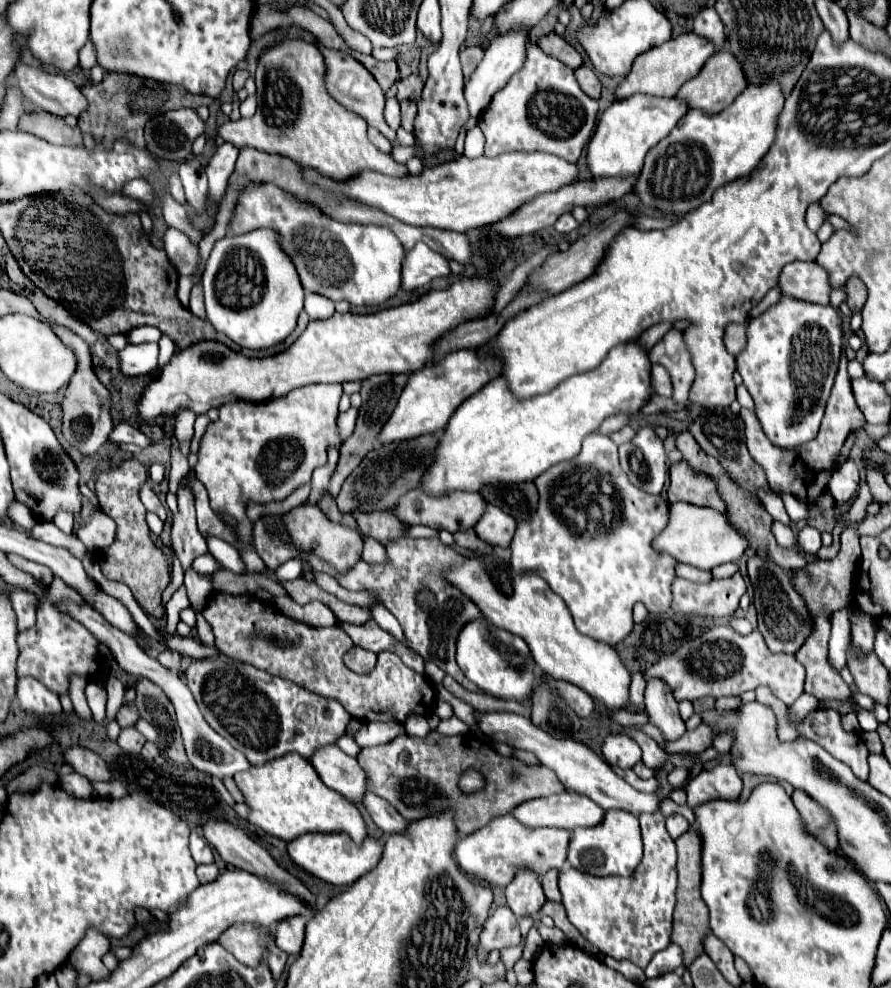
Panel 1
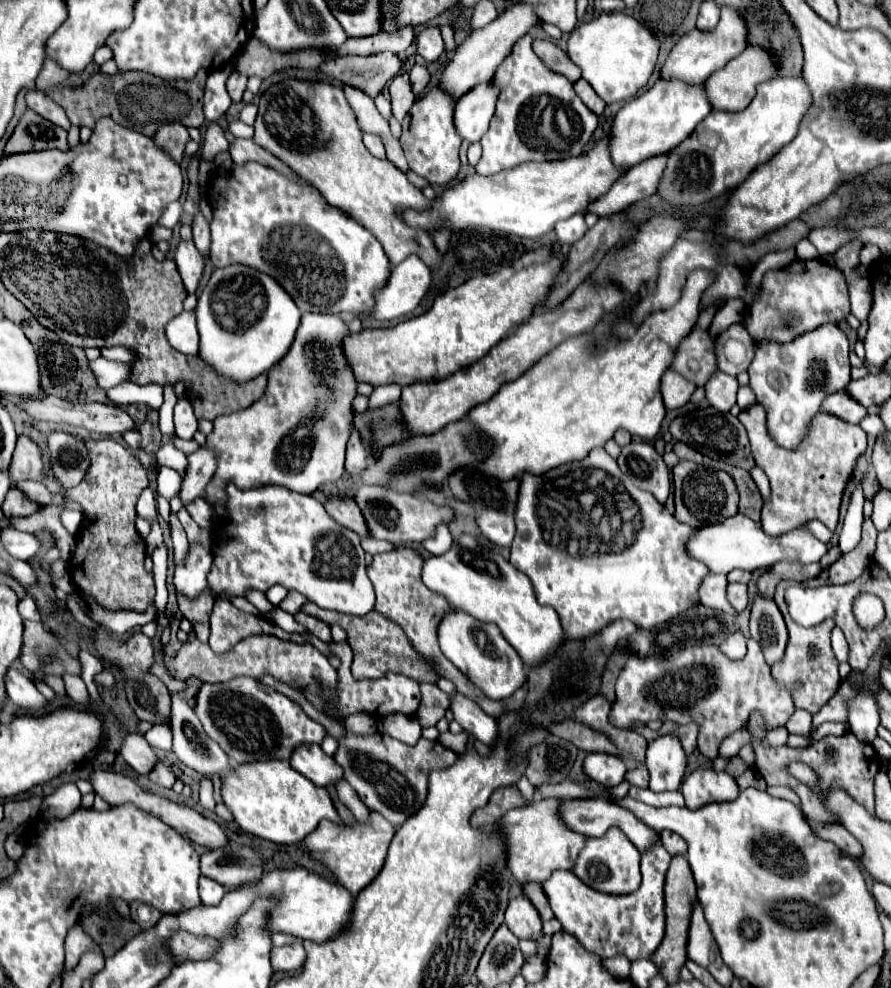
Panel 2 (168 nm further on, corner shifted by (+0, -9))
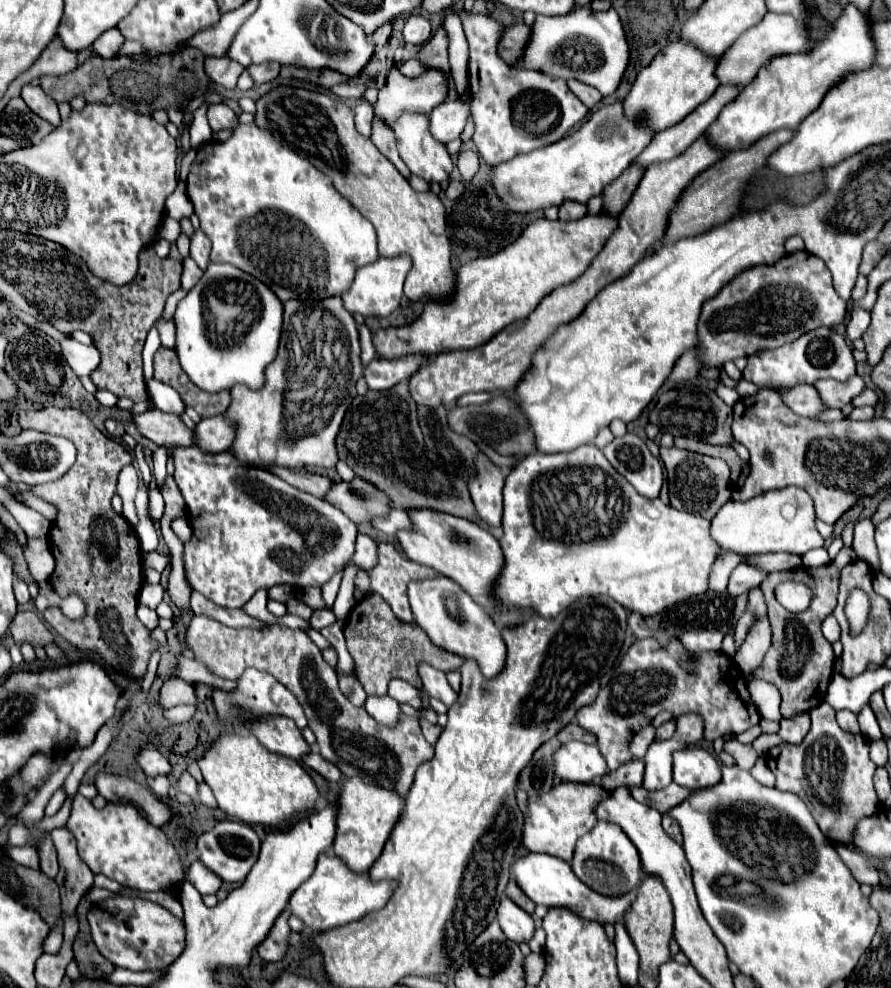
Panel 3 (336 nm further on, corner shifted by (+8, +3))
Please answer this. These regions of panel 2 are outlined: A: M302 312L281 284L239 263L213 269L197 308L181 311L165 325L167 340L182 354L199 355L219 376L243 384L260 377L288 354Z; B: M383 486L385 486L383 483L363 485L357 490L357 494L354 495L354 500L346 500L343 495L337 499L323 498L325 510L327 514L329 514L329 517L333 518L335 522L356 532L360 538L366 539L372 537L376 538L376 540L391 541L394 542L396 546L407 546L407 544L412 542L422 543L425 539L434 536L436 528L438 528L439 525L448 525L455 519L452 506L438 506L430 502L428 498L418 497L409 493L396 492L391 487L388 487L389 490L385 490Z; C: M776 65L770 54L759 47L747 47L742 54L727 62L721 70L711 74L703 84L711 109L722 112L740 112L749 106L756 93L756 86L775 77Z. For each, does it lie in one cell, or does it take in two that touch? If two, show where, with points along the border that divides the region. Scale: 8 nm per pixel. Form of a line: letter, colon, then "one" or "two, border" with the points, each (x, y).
A: two, border (196, 309), (195, 321), (199, 337), (198, 354)
B: two, border (354, 500), (355, 505), (363, 516), (370, 536)
C: one

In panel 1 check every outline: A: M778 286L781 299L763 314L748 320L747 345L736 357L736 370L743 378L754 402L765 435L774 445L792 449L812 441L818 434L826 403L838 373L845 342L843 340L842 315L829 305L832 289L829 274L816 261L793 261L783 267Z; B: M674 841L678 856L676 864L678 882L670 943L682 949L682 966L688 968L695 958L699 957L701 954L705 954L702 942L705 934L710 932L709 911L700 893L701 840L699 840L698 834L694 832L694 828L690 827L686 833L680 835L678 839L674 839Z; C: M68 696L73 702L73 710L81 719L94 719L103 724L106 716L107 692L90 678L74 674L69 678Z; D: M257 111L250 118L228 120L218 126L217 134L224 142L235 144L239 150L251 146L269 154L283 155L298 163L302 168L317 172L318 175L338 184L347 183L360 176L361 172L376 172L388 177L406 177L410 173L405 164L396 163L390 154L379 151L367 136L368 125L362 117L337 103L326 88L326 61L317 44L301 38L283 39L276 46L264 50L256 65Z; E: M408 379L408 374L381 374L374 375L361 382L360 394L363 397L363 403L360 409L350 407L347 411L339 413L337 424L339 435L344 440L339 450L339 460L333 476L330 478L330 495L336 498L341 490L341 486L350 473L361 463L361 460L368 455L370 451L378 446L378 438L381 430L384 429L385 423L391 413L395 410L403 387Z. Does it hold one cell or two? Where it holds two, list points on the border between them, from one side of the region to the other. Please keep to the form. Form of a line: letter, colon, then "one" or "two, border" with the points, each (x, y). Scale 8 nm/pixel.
A: two, border (782, 296), (790, 296), (809, 303), (828, 305)
B: one
C: two, border (89, 682), (84, 686), (84, 696), (92, 718)
D: one
E: two, border (359, 409), (354, 429), (344, 441)

